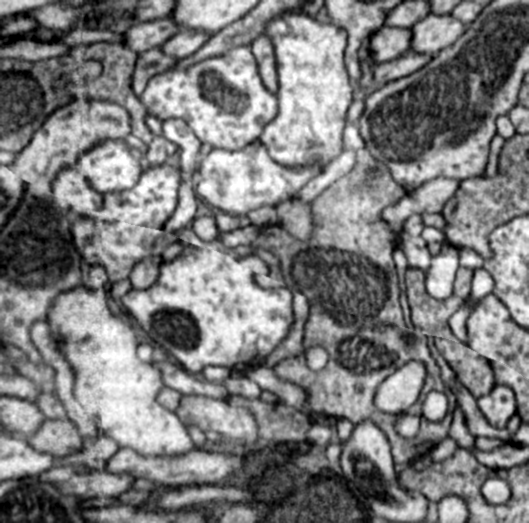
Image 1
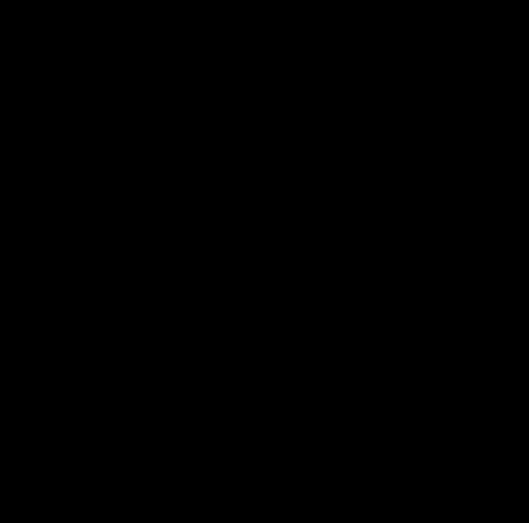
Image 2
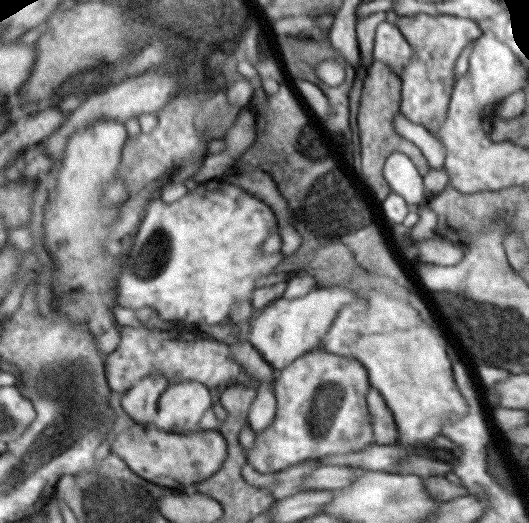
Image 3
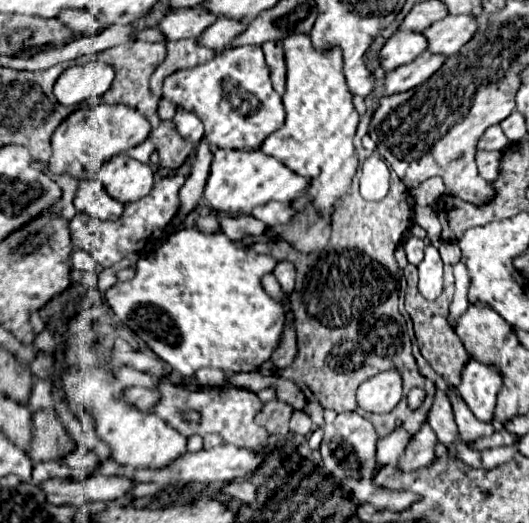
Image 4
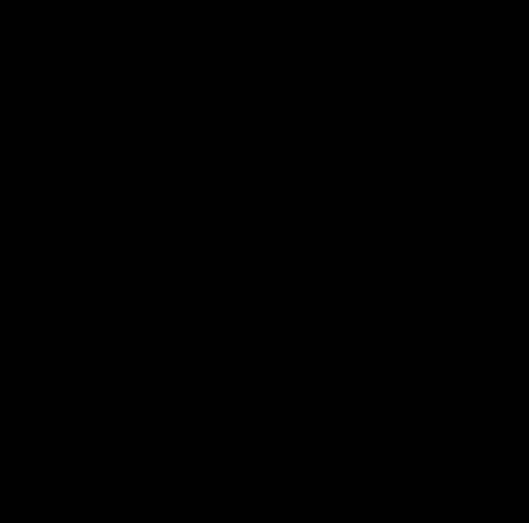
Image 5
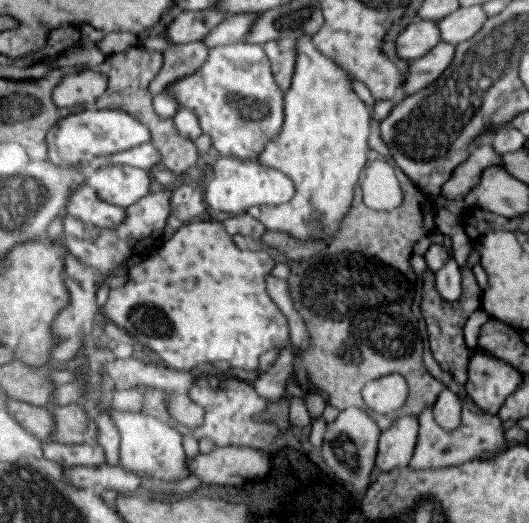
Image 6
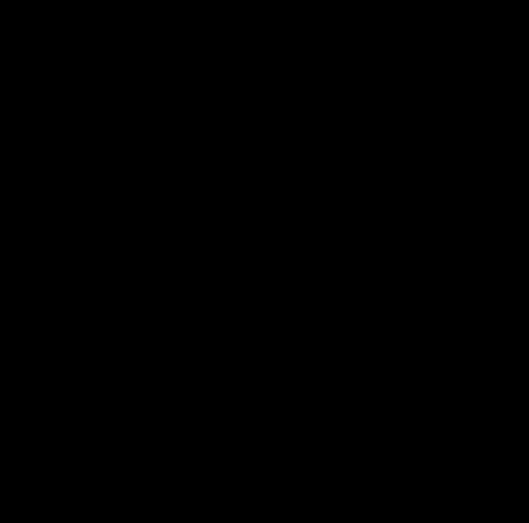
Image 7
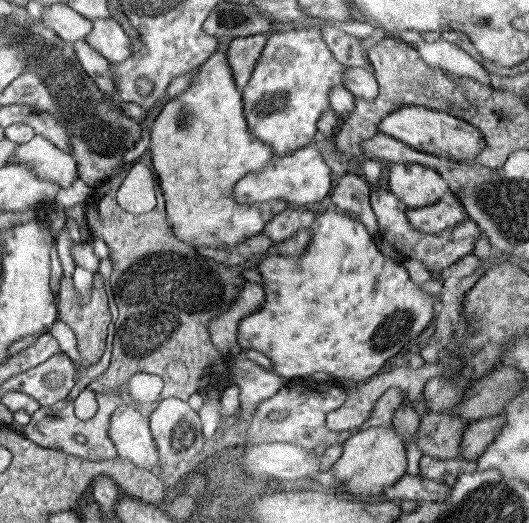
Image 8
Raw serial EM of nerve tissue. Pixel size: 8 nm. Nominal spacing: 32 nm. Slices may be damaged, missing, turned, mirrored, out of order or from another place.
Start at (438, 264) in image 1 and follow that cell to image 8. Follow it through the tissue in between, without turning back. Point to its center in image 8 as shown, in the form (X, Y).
(82, 281)

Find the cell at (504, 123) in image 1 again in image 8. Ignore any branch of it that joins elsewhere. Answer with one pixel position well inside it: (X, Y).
(19, 133)

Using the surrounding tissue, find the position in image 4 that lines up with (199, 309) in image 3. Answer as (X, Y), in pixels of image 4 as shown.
(176, 254)

